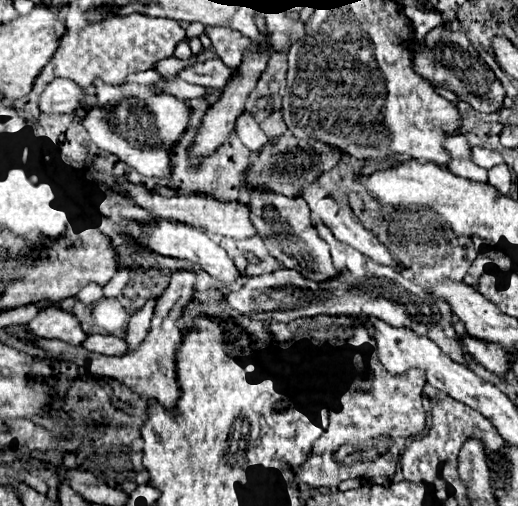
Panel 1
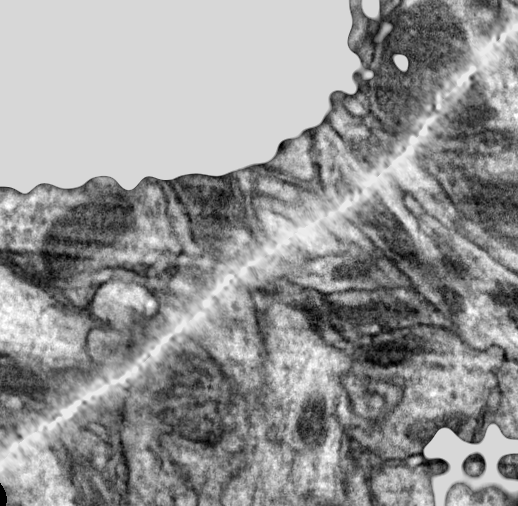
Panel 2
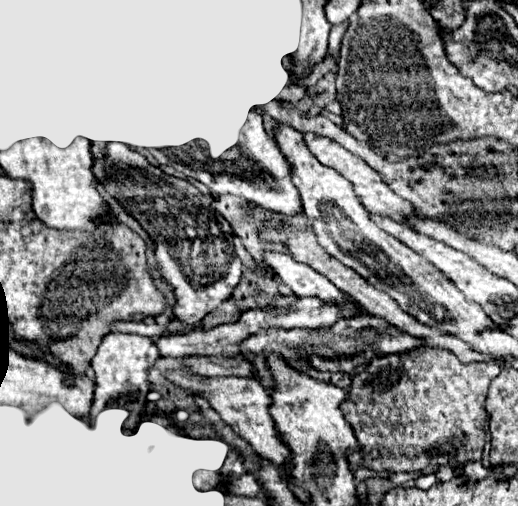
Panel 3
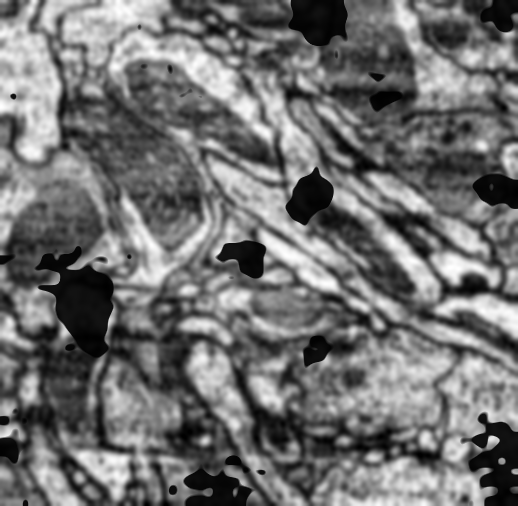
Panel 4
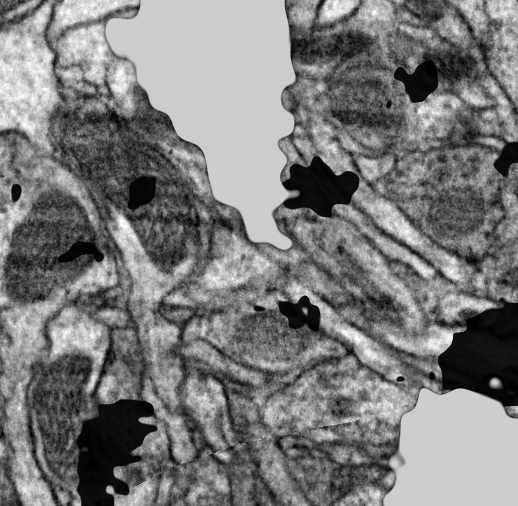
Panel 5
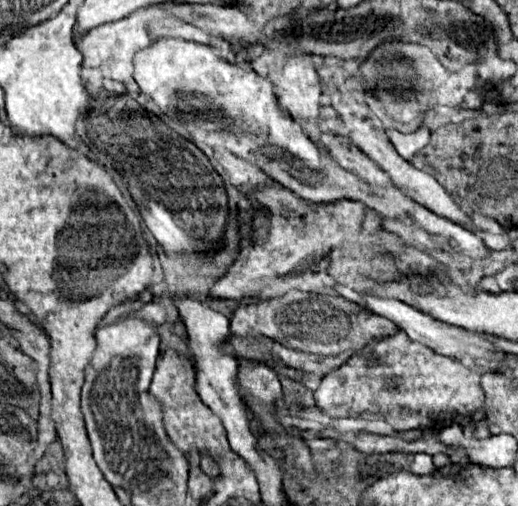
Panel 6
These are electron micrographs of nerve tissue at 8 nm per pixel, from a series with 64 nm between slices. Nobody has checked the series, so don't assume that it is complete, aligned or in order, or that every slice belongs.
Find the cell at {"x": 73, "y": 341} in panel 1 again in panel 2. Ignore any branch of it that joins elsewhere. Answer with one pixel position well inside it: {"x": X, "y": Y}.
{"x": 117, "y": 305}

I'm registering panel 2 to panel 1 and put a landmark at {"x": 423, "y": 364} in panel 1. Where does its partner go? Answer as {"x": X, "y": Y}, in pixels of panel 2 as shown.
{"x": 502, "y": 344}

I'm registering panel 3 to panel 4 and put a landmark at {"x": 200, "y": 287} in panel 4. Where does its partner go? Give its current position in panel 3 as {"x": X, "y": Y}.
{"x": 235, "y": 330}

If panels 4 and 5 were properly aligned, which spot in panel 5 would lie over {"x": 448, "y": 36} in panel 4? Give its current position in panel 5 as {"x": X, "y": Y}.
{"x": 452, "y": 70}

